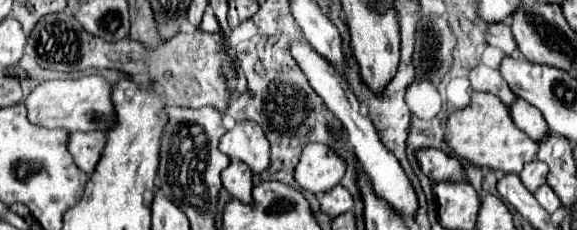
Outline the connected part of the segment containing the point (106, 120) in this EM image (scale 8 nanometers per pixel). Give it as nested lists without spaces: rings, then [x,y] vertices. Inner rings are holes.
[[[89,75],[83,79],[55,79],[39,83],[25,99],[29,121],[47,129],[67,131],[107,131],[115,125],[115,111],[111,103],[111,85],[99,77]]]

